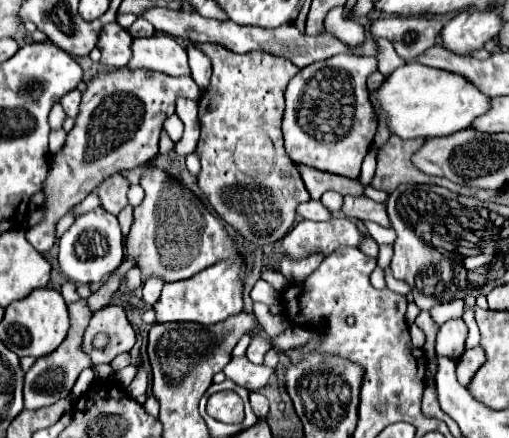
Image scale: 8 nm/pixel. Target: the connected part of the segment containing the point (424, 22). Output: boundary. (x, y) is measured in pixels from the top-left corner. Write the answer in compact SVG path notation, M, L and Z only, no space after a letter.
M385 17L371 25L373 37L385 37L393 43L397 55L403 61L413 61L417 55L439 43L443 25L427 17Z

